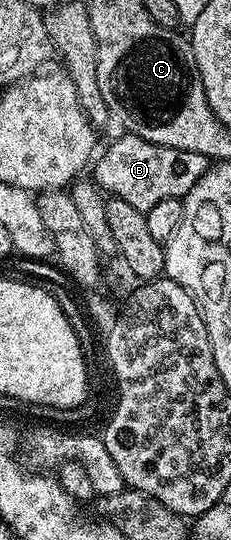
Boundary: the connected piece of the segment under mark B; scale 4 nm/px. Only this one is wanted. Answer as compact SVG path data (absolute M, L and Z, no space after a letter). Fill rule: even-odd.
M122 134L106 148L102 157L97 157L93 165L92 179L103 193L111 197L129 202L136 210L147 212L156 206L156 202L164 202L164 198L182 200L200 182L206 173L208 161L204 154L196 154L192 150L176 150L172 146L156 146L156 142L148 142L139 136Z

